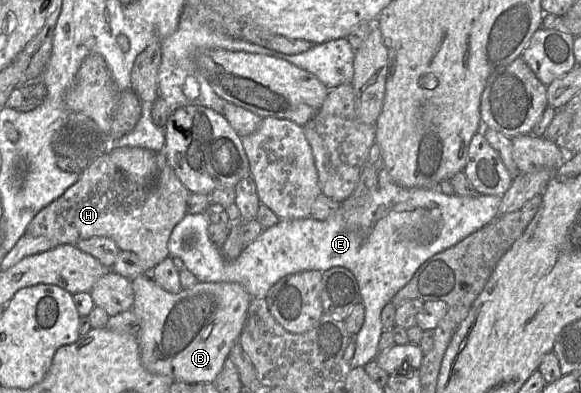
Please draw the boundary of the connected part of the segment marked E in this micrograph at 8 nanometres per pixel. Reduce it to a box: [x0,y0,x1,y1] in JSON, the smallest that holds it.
[168,168,502,372]

